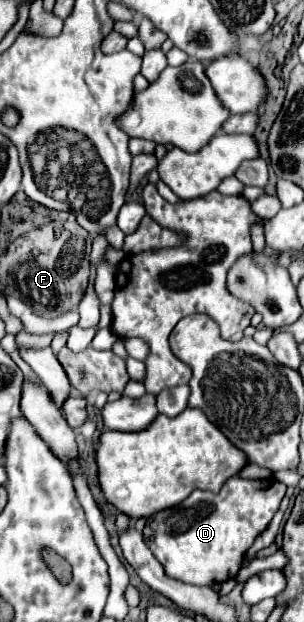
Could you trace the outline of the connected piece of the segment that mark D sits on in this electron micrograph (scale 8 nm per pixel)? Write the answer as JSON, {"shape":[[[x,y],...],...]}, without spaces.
{"shape":[[[238,475],[230,477],[218,493],[196,489],[182,501],[182,537],[180,505],[164,509],[150,517],[144,527],[144,541],[154,557],[164,565],[166,575],[190,585],[222,583],[238,575],[248,547],[258,533],[266,529],[286,493],[286,485],[276,479],[252,481]]]}

